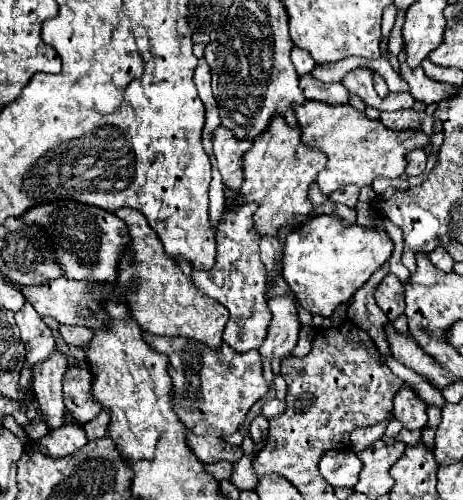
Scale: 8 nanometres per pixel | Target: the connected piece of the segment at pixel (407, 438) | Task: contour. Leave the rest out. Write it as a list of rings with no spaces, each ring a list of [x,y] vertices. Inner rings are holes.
[[[401,430],[397,436],[393,436],[393,438],[389,438],[389,436],[381,436],[381,440],[385,442],[385,444],[397,444],[397,442],[403,442],[403,444],[409,444],[409,446],[415,446],[419,440],[421,440],[421,430]]]

